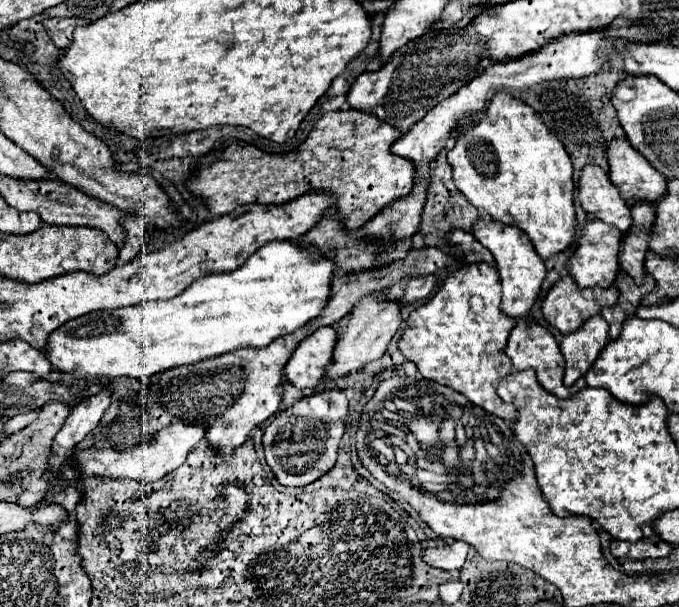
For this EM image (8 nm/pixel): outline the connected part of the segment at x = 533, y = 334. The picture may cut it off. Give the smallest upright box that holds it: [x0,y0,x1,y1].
[506,319,586,399]

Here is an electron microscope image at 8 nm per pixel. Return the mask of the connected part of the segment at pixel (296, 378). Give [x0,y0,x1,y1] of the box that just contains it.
[284,327,336,389]

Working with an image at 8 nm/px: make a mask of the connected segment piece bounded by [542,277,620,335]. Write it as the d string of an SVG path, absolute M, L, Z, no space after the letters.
M572 277L560 279L542 303L544 319L560 329L564 335L580 329L590 317L598 315L604 307L612 307L620 293L610 289L580 289Z

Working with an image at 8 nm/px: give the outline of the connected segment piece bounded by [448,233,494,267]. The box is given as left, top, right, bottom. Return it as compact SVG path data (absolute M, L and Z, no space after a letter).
M452 233L452 237L448 237L448 243L460 245L460 249L462 249L462 253L464 253L464 259L466 259L468 263L480 263L480 261L484 261L484 263L488 263L488 265L494 267L494 257L492 257L492 253L490 253L484 245L480 245L480 243L474 239L472 233Z

